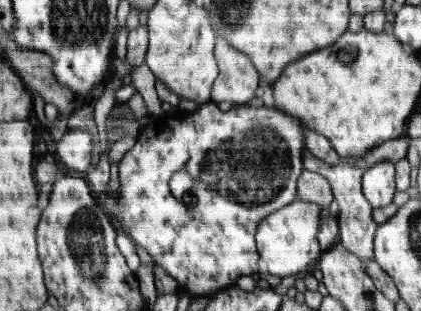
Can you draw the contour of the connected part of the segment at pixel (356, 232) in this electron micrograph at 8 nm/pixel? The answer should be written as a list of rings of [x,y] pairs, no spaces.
[[[307,149],[303,151],[303,169],[317,172],[329,180],[335,203],[338,205],[338,243],[365,263],[365,260],[369,260],[371,256],[374,256],[373,241],[378,223],[373,220],[374,207],[367,202],[363,190],[361,190],[361,181],[364,171],[361,170],[361,168],[355,168],[355,166],[349,164],[329,165],[329,163],[325,163],[323,159],[315,157],[315,155]]]

